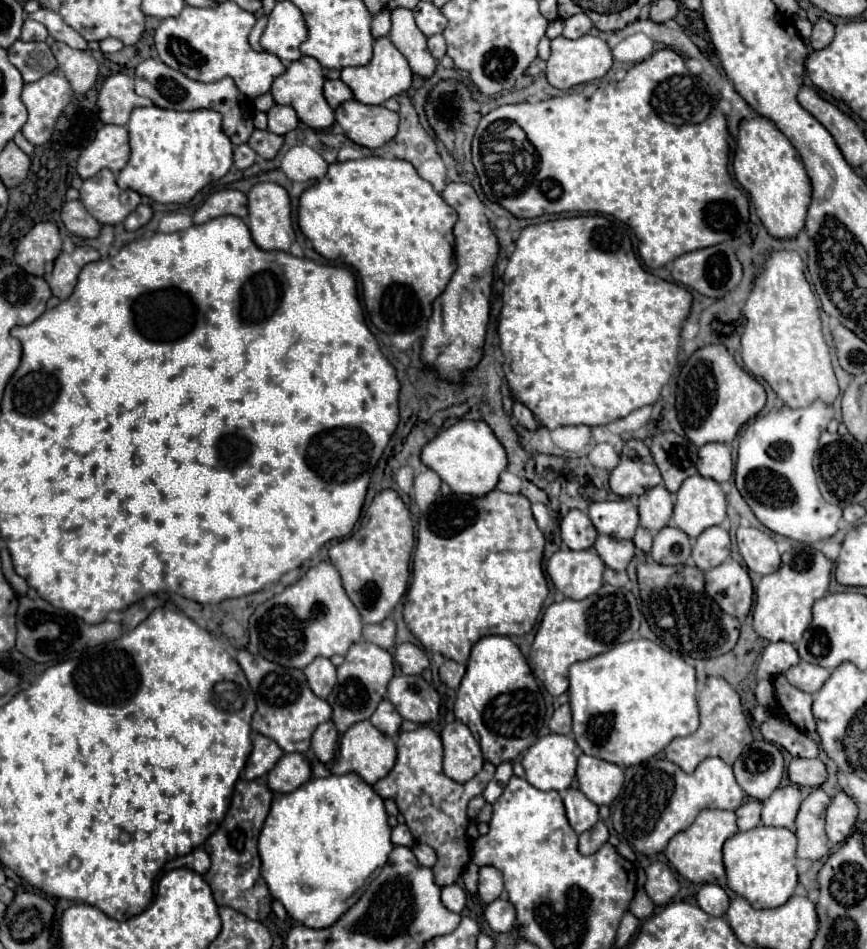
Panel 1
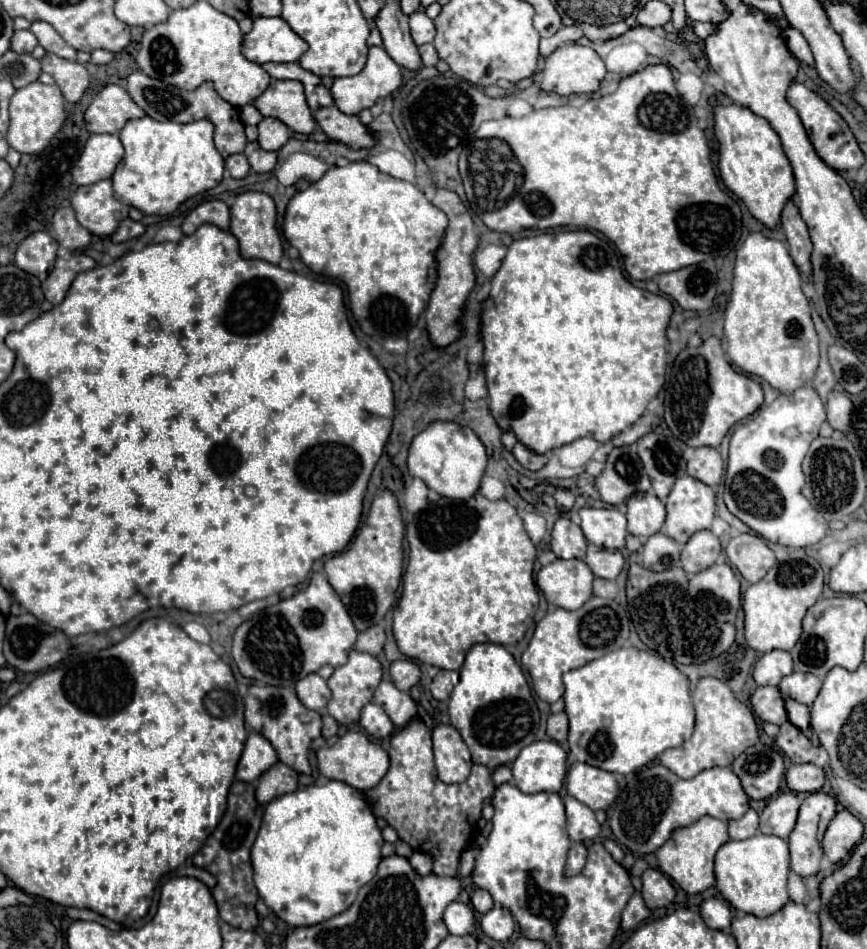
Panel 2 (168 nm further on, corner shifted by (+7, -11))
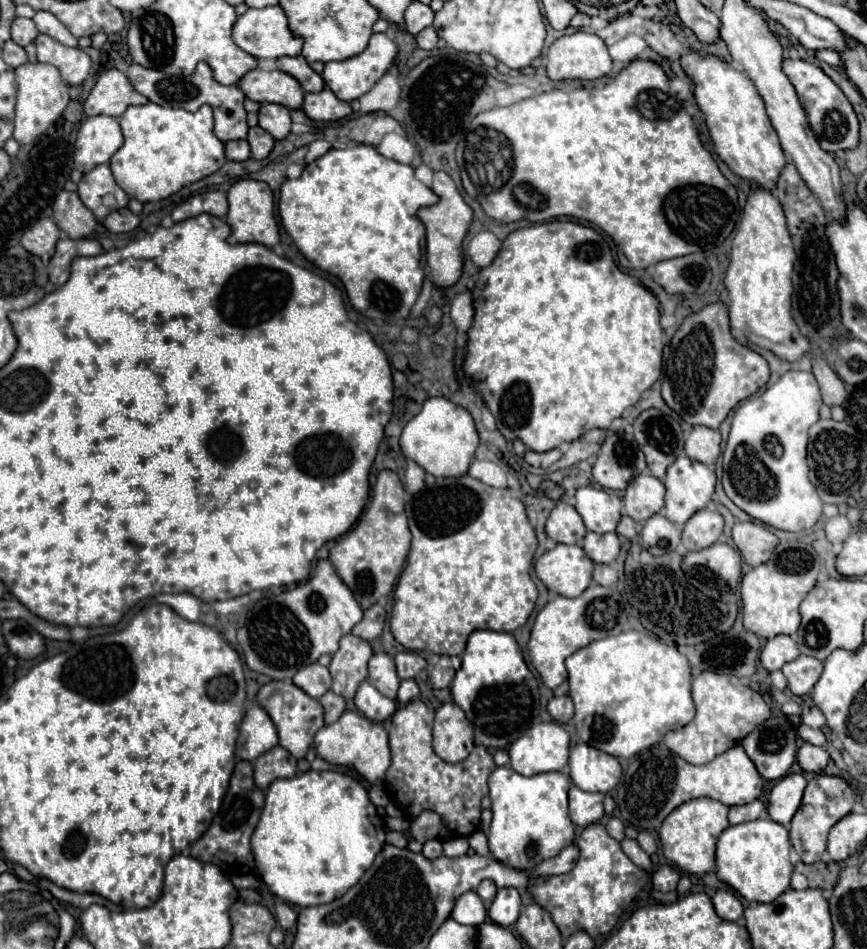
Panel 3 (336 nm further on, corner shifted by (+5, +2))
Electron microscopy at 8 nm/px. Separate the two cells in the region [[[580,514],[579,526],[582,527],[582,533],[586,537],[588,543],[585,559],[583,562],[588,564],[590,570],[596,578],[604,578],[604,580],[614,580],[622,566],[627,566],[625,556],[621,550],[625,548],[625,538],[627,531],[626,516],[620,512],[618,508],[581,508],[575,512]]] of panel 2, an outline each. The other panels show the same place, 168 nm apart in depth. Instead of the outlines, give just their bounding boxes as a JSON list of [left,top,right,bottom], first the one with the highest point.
[[575,508,627,551],[583,544,627,580]]

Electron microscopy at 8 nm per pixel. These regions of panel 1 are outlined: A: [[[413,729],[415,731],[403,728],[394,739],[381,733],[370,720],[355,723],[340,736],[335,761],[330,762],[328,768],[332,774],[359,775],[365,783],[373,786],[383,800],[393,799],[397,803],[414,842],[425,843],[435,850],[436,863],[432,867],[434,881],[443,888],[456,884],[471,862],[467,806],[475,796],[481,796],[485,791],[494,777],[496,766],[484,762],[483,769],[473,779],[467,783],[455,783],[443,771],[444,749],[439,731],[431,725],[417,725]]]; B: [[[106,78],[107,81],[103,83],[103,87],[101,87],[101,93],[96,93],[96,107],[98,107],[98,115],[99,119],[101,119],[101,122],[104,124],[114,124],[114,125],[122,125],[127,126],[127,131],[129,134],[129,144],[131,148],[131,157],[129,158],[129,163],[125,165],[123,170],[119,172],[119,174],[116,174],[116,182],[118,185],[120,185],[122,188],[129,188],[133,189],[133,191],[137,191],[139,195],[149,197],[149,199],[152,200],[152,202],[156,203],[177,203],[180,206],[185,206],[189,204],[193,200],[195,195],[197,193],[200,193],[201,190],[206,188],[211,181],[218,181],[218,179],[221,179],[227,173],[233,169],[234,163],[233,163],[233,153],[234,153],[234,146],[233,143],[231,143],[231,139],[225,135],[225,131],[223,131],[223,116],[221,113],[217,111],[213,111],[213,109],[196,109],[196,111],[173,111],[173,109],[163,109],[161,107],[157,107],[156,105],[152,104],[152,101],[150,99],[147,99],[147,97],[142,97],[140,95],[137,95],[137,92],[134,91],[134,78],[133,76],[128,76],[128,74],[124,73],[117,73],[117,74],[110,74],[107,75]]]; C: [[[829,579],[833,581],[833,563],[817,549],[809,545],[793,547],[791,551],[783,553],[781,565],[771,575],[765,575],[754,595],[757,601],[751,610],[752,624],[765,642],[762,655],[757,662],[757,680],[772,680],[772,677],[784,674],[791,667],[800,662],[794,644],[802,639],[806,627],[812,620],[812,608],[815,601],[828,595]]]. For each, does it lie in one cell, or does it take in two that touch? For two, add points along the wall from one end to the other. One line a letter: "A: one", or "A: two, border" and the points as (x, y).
A: two, border (395, 739), (396, 758), (394, 765), (383, 778), (380, 778), (372, 785)
B: two, border (151, 104), (137, 107), (130, 114), (126, 122), (127, 125)
C: two, border (767, 643), (769, 641), (785, 640), (793, 644)

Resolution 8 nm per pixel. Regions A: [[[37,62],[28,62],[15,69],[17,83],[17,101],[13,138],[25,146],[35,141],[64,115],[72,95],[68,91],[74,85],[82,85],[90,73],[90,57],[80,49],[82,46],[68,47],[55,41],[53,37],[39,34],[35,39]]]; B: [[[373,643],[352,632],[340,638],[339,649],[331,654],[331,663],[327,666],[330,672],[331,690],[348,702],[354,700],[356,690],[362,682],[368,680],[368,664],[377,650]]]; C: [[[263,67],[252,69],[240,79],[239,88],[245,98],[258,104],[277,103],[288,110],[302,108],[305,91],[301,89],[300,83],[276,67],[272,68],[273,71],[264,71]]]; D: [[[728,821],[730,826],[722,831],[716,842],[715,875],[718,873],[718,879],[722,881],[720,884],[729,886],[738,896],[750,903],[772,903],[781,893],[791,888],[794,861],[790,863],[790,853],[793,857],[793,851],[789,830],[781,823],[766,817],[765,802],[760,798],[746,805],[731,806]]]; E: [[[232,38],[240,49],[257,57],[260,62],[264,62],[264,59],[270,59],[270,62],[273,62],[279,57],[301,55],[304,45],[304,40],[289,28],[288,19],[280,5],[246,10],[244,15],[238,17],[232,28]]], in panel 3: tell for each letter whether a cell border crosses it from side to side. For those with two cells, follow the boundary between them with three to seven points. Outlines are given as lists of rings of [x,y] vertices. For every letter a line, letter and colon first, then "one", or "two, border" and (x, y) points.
A: two, border (37, 62), (41, 61), (51, 64), (59, 72), (61, 78), (71, 87)
B: one
C: one
D: two, border (765, 817), (758, 817), (753, 820), (730, 825)
E: one

